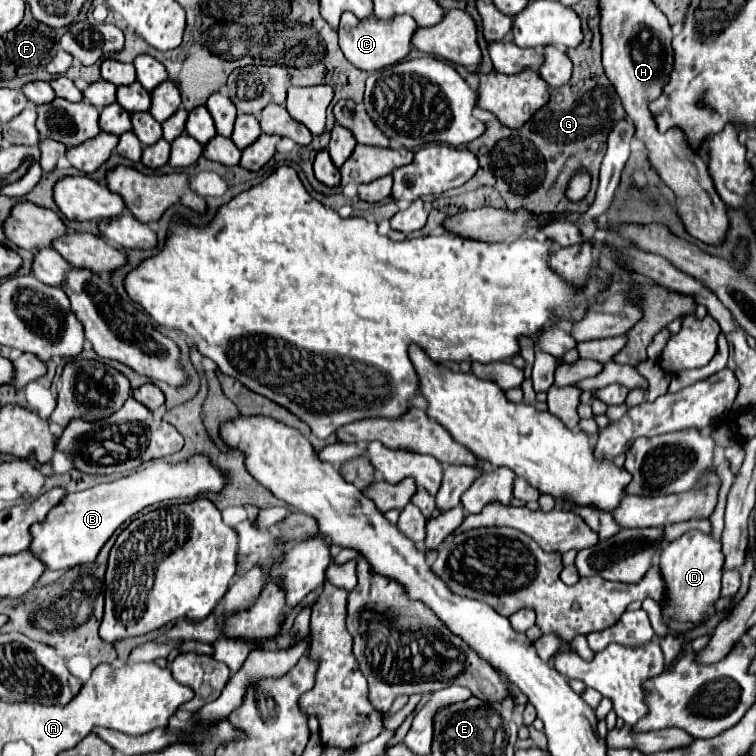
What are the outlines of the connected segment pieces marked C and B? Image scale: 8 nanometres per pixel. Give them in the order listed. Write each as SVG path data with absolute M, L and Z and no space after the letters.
M343 13L341 25L339 25L339 47L341 47L343 55L355 67L359 67L363 71L379 71L383 67L403 61L409 55L411 35L417 31L417 27L419 25L409 15L395 15L393 19L387 19L387 21L369 17L363 23L359 23L359 19L355 15Z
M201 453L177 463L155 461L117 481L101 483L79 493L69 493L43 523L31 527L33 541L29 549L47 565L47 569L67 569L91 563L97 559L109 537L145 507L169 499L195 499L201 493L219 493L225 489L225 479L227 477L223 471L213 467L209 457Z

